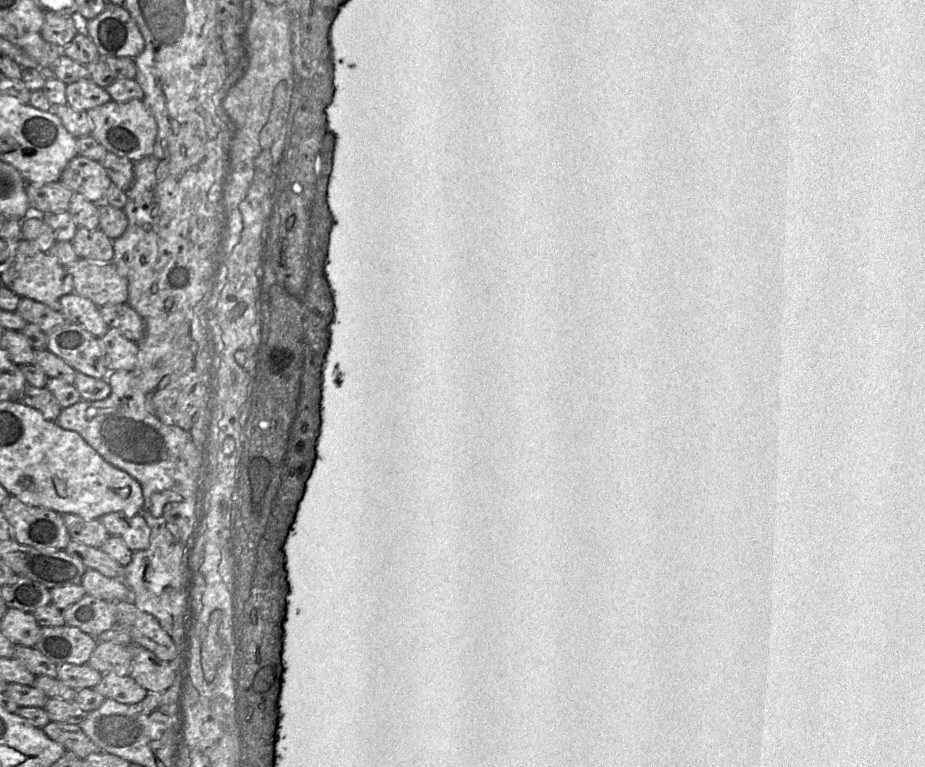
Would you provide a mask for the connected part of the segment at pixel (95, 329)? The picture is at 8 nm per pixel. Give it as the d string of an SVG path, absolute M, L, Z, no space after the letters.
M74 292L60 299L61 312L69 323L76 323L101 338L101 328L106 321L101 314L101 306Z

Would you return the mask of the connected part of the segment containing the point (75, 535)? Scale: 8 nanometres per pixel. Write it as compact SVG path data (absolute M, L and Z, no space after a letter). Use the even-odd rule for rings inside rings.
M74 514L61 515L72 540L101 549L101 539L107 534L101 523L101 518L84 519Z

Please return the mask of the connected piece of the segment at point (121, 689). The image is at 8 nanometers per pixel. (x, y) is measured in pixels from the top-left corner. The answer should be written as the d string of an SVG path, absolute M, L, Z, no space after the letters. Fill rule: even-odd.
M101 673L101 680L94 687L102 699L137 701L149 693L149 687L131 674Z

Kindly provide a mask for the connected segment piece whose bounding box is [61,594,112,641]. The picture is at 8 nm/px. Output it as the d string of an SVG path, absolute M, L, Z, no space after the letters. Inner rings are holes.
M84 595L79 601L61 610L65 625L75 627L97 641L101 641L101 629L112 624L105 600Z

